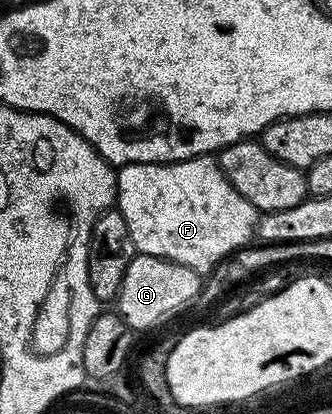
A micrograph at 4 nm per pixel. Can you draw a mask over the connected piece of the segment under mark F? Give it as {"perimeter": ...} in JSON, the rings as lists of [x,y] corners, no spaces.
{"perimeter":[[[212,155],[181,162],[133,162],[120,167],[115,202],[137,253],[170,259],[202,276],[233,251],[246,247],[259,221],[258,210],[231,187]]]}

